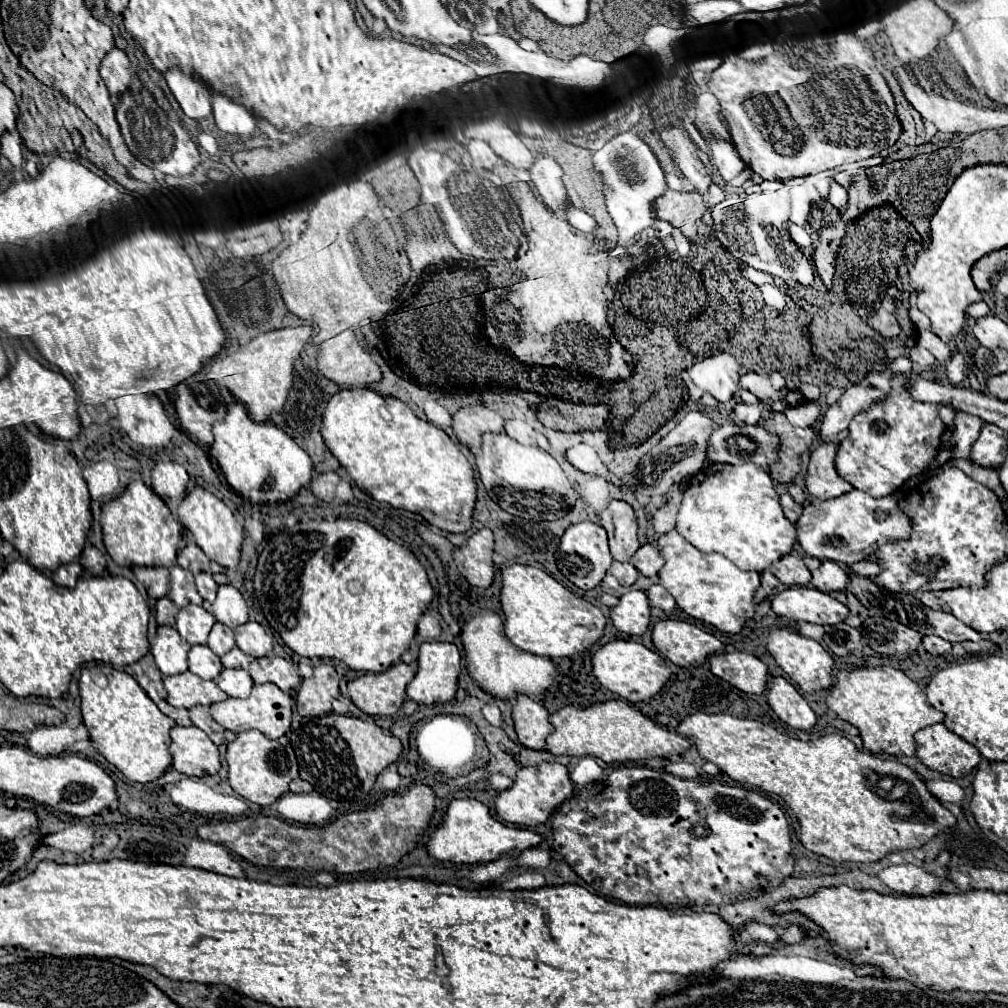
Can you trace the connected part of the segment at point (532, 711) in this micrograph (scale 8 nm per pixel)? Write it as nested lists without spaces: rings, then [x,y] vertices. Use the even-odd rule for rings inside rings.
[[[518,695],[512,707],[518,741],[528,749],[546,749],[546,737],[554,731],[548,721],[548,711],[541,702]]]

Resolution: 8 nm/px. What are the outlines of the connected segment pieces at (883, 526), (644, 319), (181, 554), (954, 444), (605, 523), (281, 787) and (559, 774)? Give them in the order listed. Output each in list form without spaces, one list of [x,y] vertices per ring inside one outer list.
[[[850,491],[836,499],[814,501],[804,505],[804,515],[796,521],[798,543],[806,555],[852,565],[876,553],[878,547],[890,541],[900,541],[910,535],[910,523],[898,507],[900,497],[890,495],[874,499],[864,491]]]
[[[712,231],[700,235],[698,245],[692,247],[688,257],[660,257],[654,261],[656,263],[650,263],[650,267],[642,271],[642,277],[620,279],[614,287],[616,295],[608,307],[608,321],[616,333],[616,341],[626,347],[634,359],[632,373],[648,373],[650,379],[672,379],[694,363],[722,351],[728,351],[734,357],[742,355],[742,359],[738,359],[742,373],[754,371],[764,375],[764,371],[782,371],[784,367],[794,371],[800,367],[796,361],[798,353],[804,353],[804,365],[812,361],[810,345],[806,339],[806,313],[798,307],[796,311],[770,309],[764,303],[758,287],[738,273],[742,263],[730,257],[726,249],[722,249]]]
[[[190,543],[190,545],[186,545],[184,549],[178,551],[176,563],[178,563],[180,567],[188,569],[192,575],[210,571],[210,559],[208,559],[208,557],[204,555],[204,551],[202,551],[198,545],[194,545],[194,543]]]
[[[962,411],[956,413],[954,431],[952,431],[952,439],[950,439],[950,447],[952,447],[952,453],[954,453],[952,459],[970,457],[972,445],[978,439],[982,425],[984,425],[984,421],[980,417],[974,417],[974,415],[962,413]]]
[[[610,501],[606,511],[598,521],[606,533],[610,543],[610,553],[616,561],[630,561],[630,557],[640,547],[636,535],[636,515],[634,509],[624,501]]]
[[[244,731],[236,737],[236,741],[228,743],[226,761],[230,765],[230,787],[244,797],[246,801],[258,803],[258,805],[272,805],[278,797],[282,797],[288,791],[288,783],[298,777],[298,763],[296,757],[280,743],[266,739],[260,731]]]
[[[542,763],[538,767],[522,767],[516,773],[514,785],[506,791],[502,791],[496,797],[496,813],[506,823],[514,823],[520,827],[536,827],[540,823],[546,823],[550,813],[570,799],[574,793],[574,783],[568,777],[568,769],[558,763]]]

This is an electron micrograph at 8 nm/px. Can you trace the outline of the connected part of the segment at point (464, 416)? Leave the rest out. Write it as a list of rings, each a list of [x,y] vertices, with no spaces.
[[[482,405],[464,407],[452,415],[452,429],[462,445],[478,449],[486,431],[498,433],[504,429],[504,419]]]

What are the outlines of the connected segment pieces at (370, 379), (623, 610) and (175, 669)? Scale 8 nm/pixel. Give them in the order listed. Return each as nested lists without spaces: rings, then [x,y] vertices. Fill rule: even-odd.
[[[352,329],[318,345],[318,371],[346,387],[366,387],[382,379],[380,367],[358,345]]]
[[[628,591],[620,603],[610,611],[612,623],[618,631],[628,635],[644,635],[650,625],[650,605],[644,591]]]
[[[158,627],[150,653],[156,659],[162,675],[178,675],[188,669],[188,651],[190,645],[182,641],[180,633],[174,627]]]

